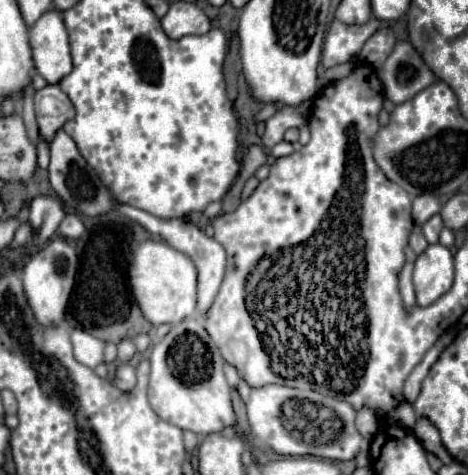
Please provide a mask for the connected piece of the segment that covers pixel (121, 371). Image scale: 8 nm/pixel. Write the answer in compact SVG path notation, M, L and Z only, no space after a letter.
M120 364L116 368L116 380L114 380L114 384L122 392L130 392L136 386L136 372L134 372L134 368L128 366L128 364Z

